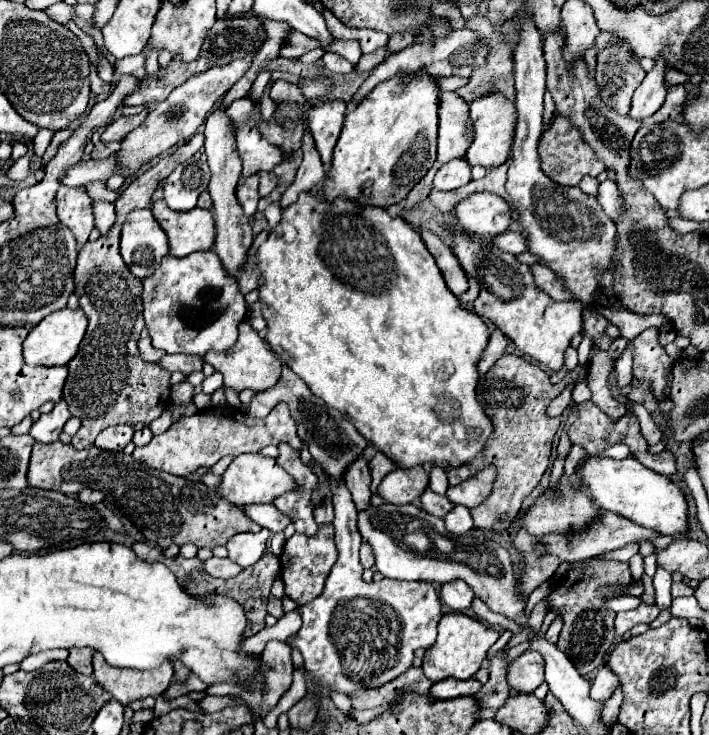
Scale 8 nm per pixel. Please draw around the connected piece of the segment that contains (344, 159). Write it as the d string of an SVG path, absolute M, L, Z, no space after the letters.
M426 72L378 84L368 94L368 100L352 108L344 118L332 166L322 188L324 198L334 202L342 196L360 206L380 208L402 202L436 160L438 98L440 90Z

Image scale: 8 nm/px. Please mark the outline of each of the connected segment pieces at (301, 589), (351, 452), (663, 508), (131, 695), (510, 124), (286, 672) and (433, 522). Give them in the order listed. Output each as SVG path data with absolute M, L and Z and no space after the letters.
M332 524L318 526L316 536L304 536L296 532L292 538L286 540L282 556L280 556L282 582L286 586L286 596L290 596L300 606L314 600L322 592L324 580L334 562L336 562L336 546L334 546L334 526Z
M286 364L282 366L282 376L280 376L278 384L274 388L268 388L268 390L256 394L252 398L252 402L248 406L248 414L256 416L256 418L264 418L272 410L272 402L286 402L290 406L292 418L298 424L298 436L308 444L308 450L310 450L312 458L320 460L324 470L330 476L334 476L336 480L342 482L342 474L348 468L348 464L352 464L352 460L362 456L364 448L368 446L368 442L358 434L354 424L346 416L342 416L340 412L328 408L324 404L324 400L316 398L310 392L310 388Z
M588 456L576 468L576 476L582 482L582 488L590 490L594 504L602 510L616 512L636 524L652 528L664 536L678 536L686 532L686 498L672 484L670 478L660 476L648 468L644 468L636 458L614 460L614 458L598 458Z
M100 652L94 654L94 678L104 690L112 694L114 700L118 700L122 706L128 706L134 700L146 698L146 696L162 696L168 686L174 680L174 668L172 664L162 664L156 672L132 672L132 670L120 670L112 668Z
M482 96L480 100L470 104L470 120L474 126L474 142L466 152L466 160L470 166L484 166L494 168L500 166L512 148L512 136L514 136L514 124L516 124L516 110L514 104L508 104L504 96Z
M270 640L262 652L262 662L264 666L270 666L266 670L266 690L262 694L262 716L276 706L280 696L290 688L292 684L292 656L290 656L290 646L280 640Z
M414 504L404 506L372 506L358 512L358 532L366 544L372 546L376 570L392 580L428 580L446 584L462 578L480 596L490 610L500 612L518 624L526 624L524 602L516 596L516 580L510 554L504 546L490 540L484 532L472 530L468 534L450 534L442 518L424 514Z

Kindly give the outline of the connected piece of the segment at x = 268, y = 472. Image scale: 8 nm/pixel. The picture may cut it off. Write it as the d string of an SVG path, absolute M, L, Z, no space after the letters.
M244 454L244 456L236 456L232 464L226 468L220 486L216 488L216 494L230 504L246 506L246 504L272 502L276 496L292 488L294 488L294 480L284 472L284 468L274 458L266 458L260 454Z

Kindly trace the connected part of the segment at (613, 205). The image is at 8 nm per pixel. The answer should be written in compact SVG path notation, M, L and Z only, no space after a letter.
M612 180L600 182L598 200L600 200L600 206L606 208L604 212L608 212L608 216L612 216L612 220L618 222L620 216L622 216L622 204L624 204L624 200L622 200L622 196L618 192L616 182L612 182Z

